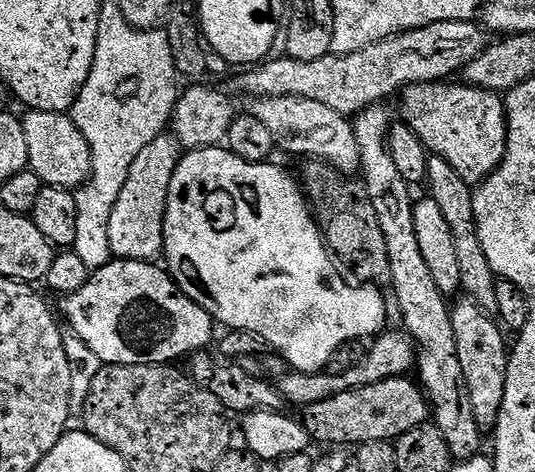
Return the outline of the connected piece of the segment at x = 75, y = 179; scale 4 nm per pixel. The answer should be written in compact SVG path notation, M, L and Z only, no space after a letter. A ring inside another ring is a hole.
M29 110L27 114L23 116L22 124L28 150L28 167L40 178L41 184L65 189L85 186L90 177L92 155L76 124L67 114L58 111Z

